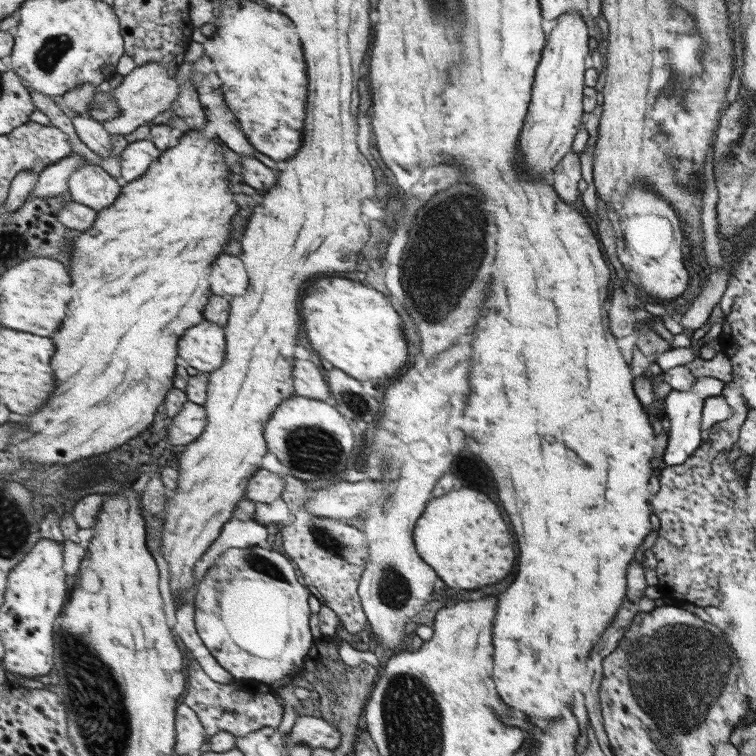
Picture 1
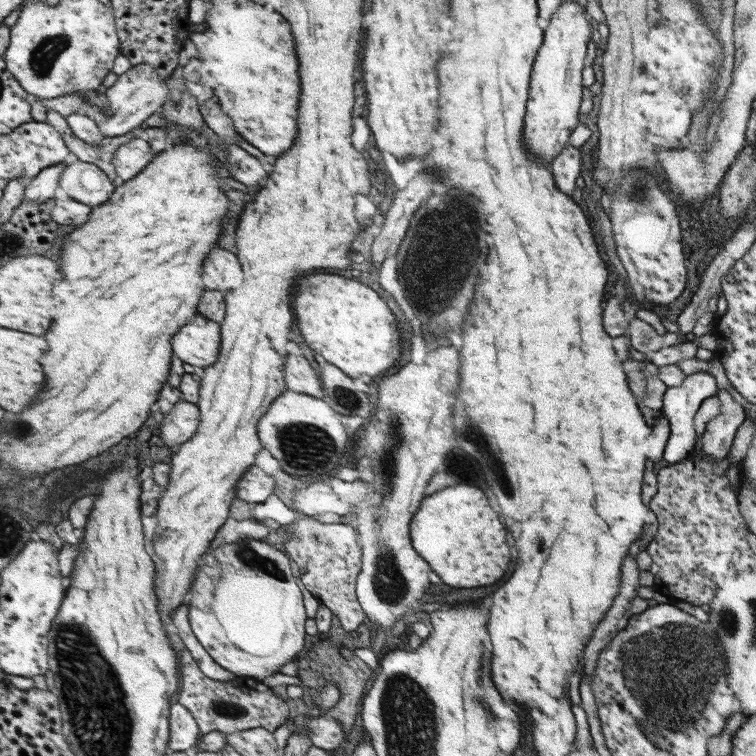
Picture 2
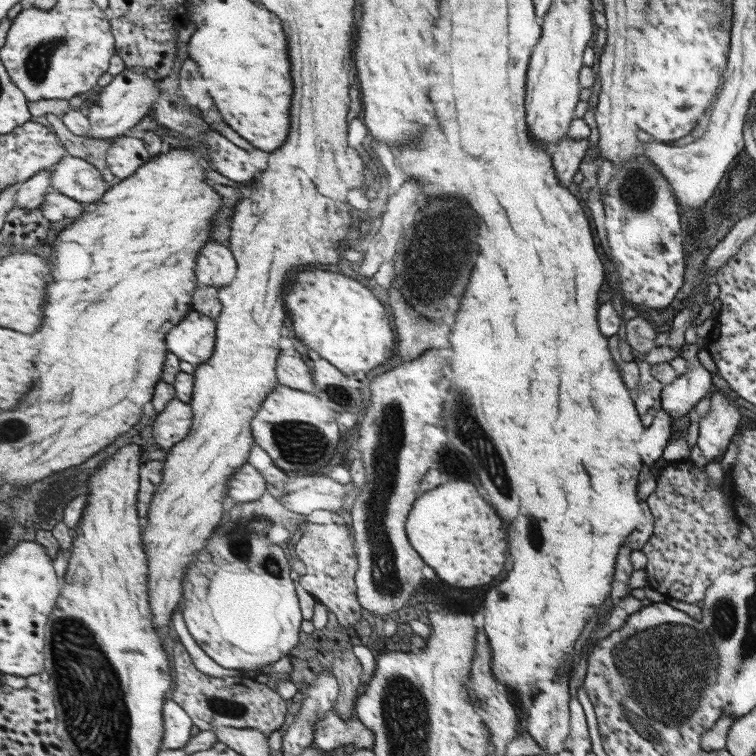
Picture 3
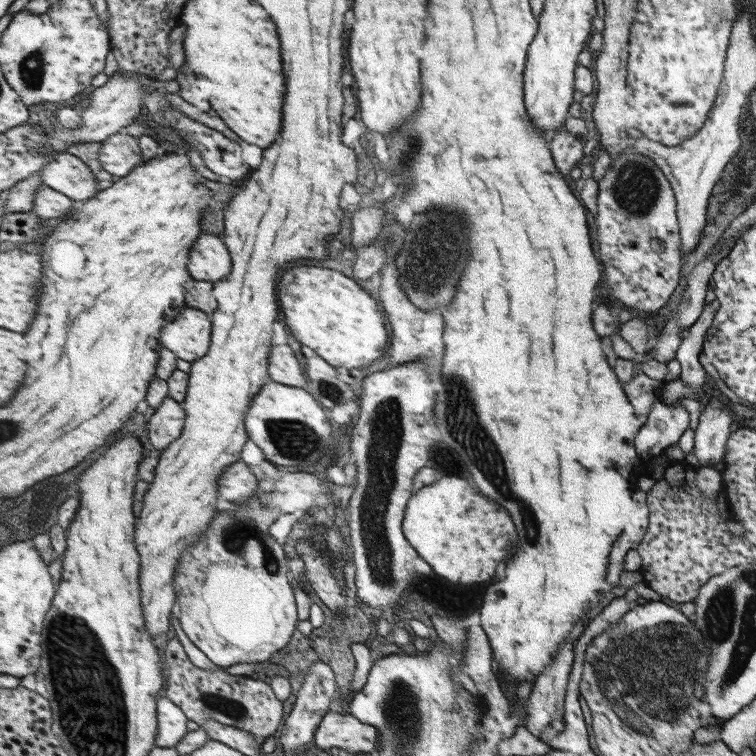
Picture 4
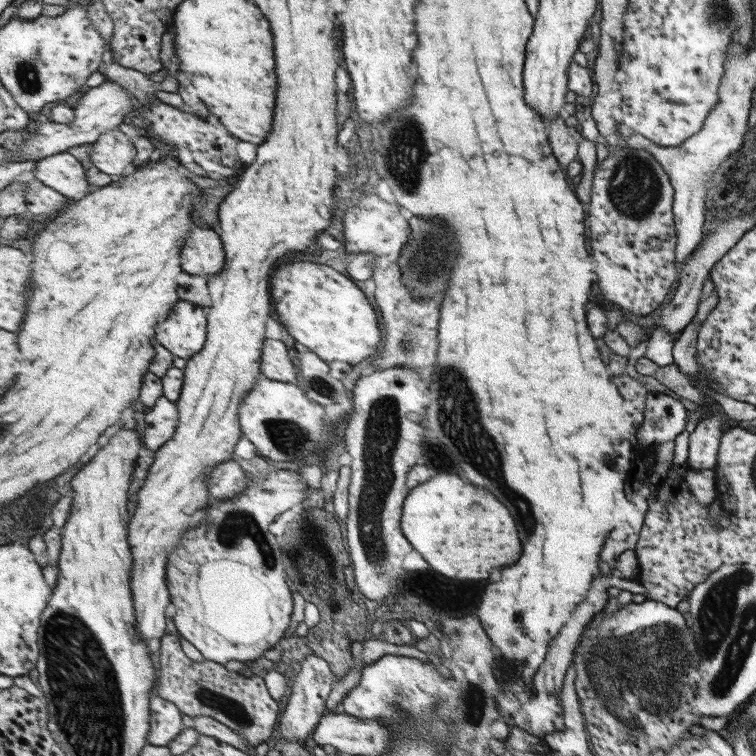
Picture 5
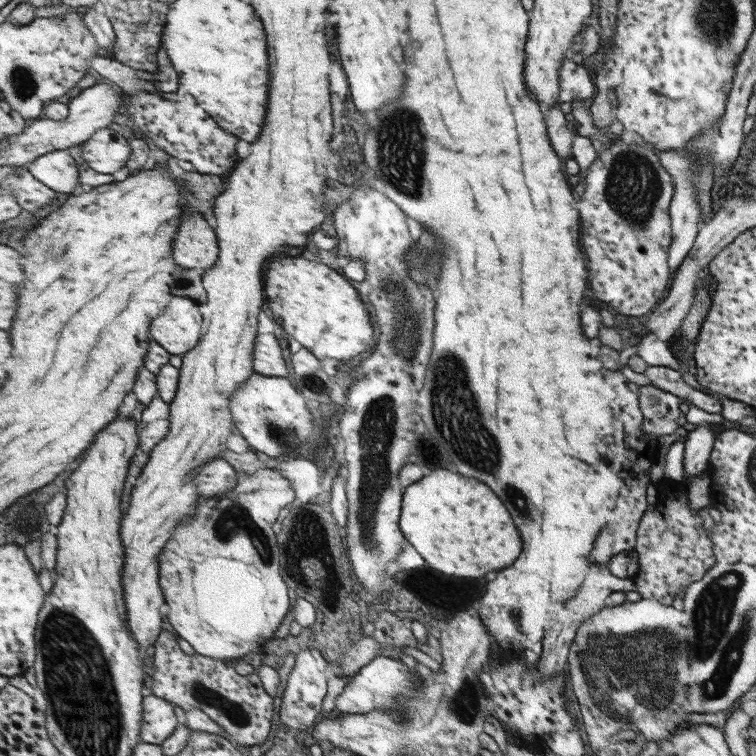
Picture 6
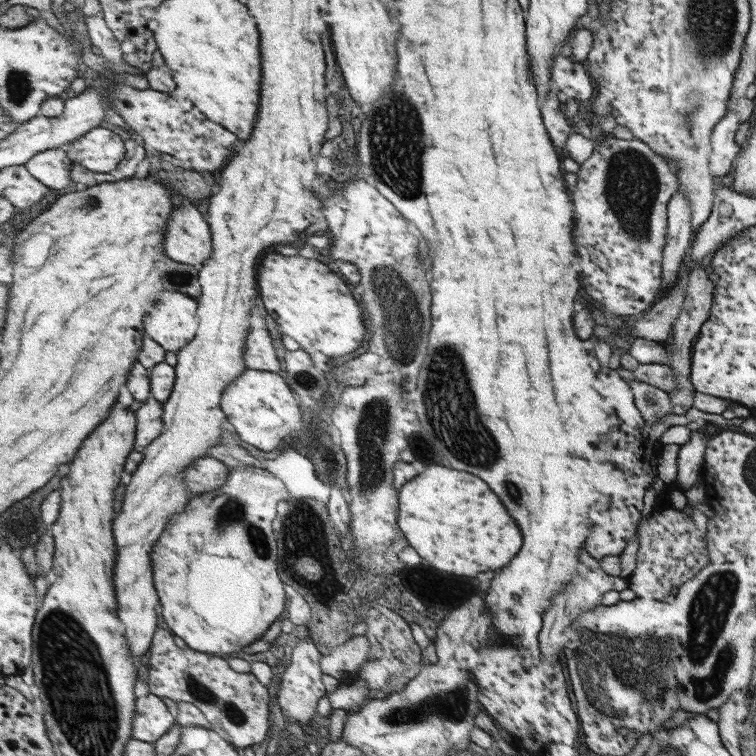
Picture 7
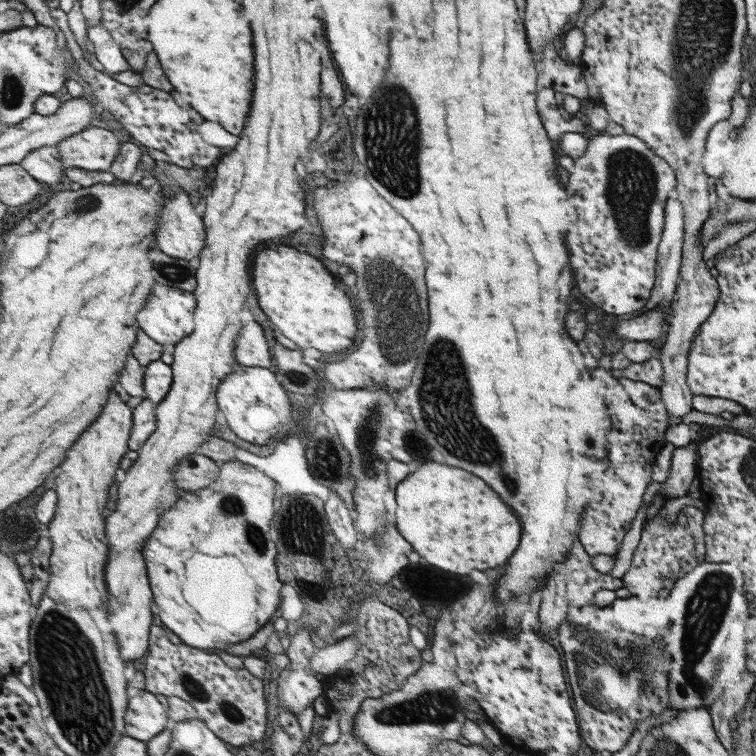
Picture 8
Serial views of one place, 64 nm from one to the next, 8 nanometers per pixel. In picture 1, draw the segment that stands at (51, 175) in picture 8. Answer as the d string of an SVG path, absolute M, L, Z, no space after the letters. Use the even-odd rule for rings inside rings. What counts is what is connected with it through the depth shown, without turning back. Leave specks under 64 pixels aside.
M92 163L72 175L70 186L69 193L74 201L99 211L114 206L123 191L119 179L114 178L101 165Z

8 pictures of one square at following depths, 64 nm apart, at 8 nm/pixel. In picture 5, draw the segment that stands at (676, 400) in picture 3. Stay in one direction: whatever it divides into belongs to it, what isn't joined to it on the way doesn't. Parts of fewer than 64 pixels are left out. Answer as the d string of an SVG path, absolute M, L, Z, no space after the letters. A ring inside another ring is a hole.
M714 293L706 300L700 301L699 310L694 320L686 329L677 335L677 341L673 346L674 363L685 375L696 376L699 374L700 364L697 361L697 342L701 326L705 323L708 315L716 308L718 297Z

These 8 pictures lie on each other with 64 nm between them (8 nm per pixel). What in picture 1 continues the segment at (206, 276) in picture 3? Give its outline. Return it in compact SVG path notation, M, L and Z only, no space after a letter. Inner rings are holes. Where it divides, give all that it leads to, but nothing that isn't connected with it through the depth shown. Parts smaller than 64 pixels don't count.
M224 254L212 274L212 288L215 294L235 297L250 290L251 274L242 258Z

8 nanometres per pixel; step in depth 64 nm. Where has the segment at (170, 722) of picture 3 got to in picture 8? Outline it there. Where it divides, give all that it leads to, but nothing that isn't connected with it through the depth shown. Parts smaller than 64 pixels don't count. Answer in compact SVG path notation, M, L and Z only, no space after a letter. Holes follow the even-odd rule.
M147 689L140 690L134 693L127 714L127 735L150 743L169 728L171 719L169 708L156 694Z

